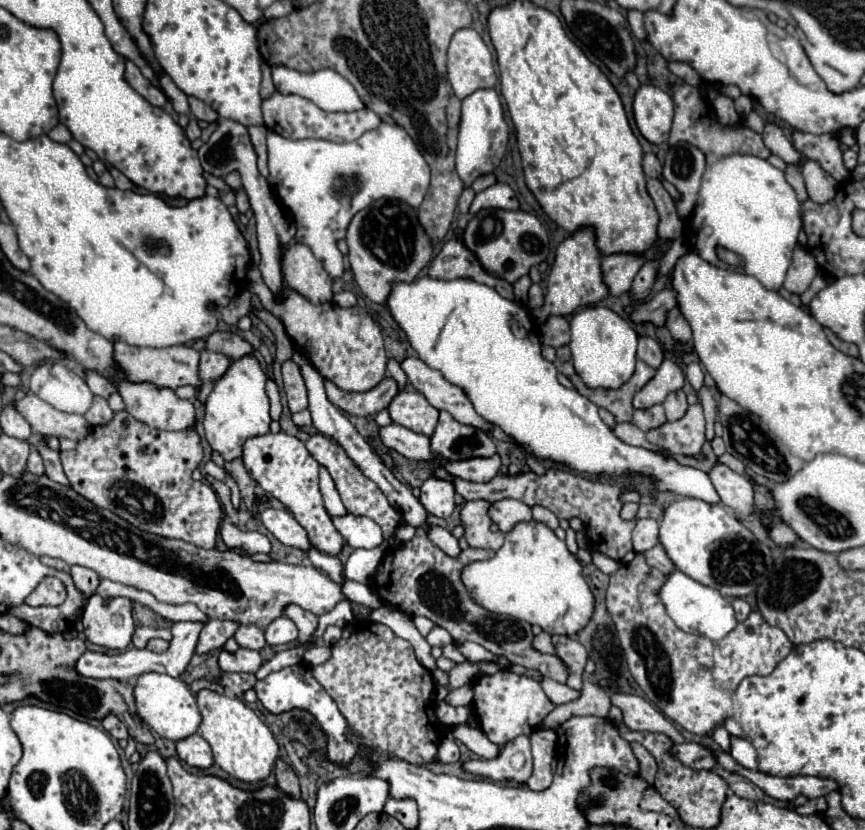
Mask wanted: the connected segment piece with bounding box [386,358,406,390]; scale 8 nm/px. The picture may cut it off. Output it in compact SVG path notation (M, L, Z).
M390 358L386 364L386 377L394 378L398 382L398 388L402 390L404 384L406 384L406 374L404 370L400 368L400 362L396 358Z

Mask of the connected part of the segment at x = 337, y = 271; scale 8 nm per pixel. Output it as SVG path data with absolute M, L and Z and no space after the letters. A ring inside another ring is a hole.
M382 122L382 126L379 125L376 130L366 132L358 140L346 144L326 140L288 140L280 138L274 132L268 134L268 168L270 168L268 182L278 200L282 202L282 206L288 208L294 216L298 228L296 242L306 244L314 252L314 256L324 264L326 272L332 278L340 278L344 274L344 262L336 242L344 238L346 226L350 224L352 216L358 210L366 208L378 198L388 198L392 194L400 194L400 200L418 208L428 190L430 168L420 150L416 148L414 140L408 136L408 132L404 132L404 128L400 128L398 124Z

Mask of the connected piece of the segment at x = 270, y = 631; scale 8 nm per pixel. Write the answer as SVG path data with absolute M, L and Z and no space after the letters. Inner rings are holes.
M286 616L272 620L272 624L268 624L268 628L266 628L268 644L288 644L288 642L294 642L296 636L298 636L296 624Z

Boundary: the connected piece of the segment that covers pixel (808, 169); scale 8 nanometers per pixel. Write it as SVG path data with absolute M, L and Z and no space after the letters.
M806 160L804 164L804 182L806 182L806 190L812 202L828 202L836 196L836 186L838 182L814 160Z

